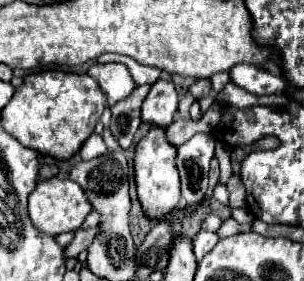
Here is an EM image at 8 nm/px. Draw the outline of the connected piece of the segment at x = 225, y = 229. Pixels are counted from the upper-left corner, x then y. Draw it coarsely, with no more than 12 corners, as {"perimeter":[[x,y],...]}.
{"perimeter":[[228,218],[220,226],[218,236],[228,238],[250,232],[252,224],[238,224]]}

